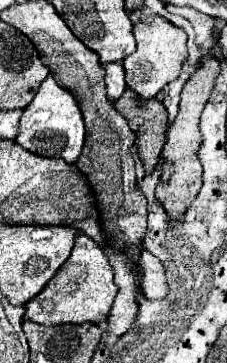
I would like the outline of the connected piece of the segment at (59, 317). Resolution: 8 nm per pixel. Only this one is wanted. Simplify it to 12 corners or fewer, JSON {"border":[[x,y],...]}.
{"border":[[103,249],[71,257],[25,305],[41,325],[101,323],[117,295]]}

